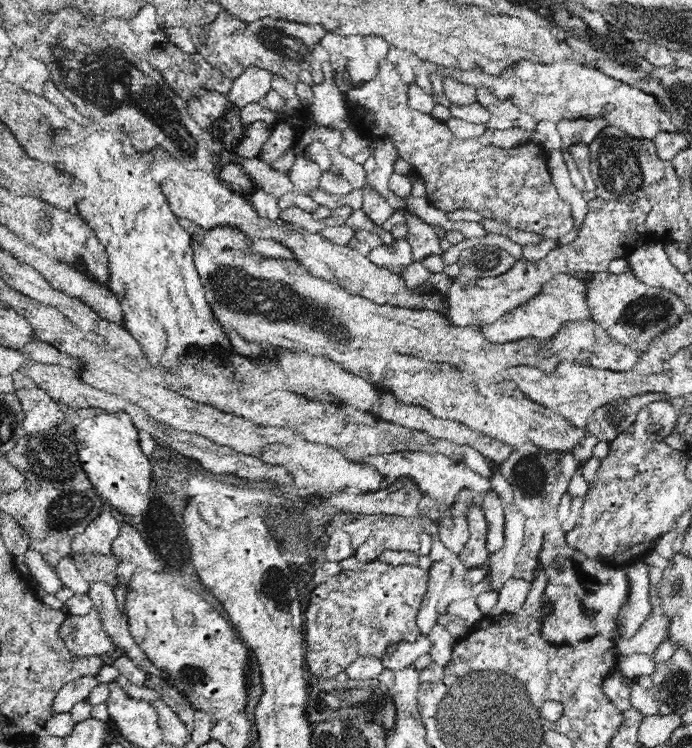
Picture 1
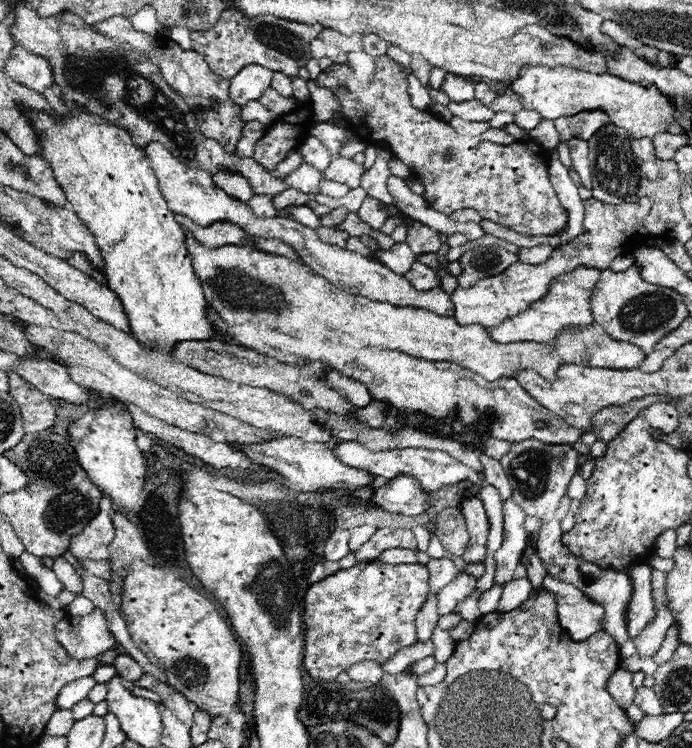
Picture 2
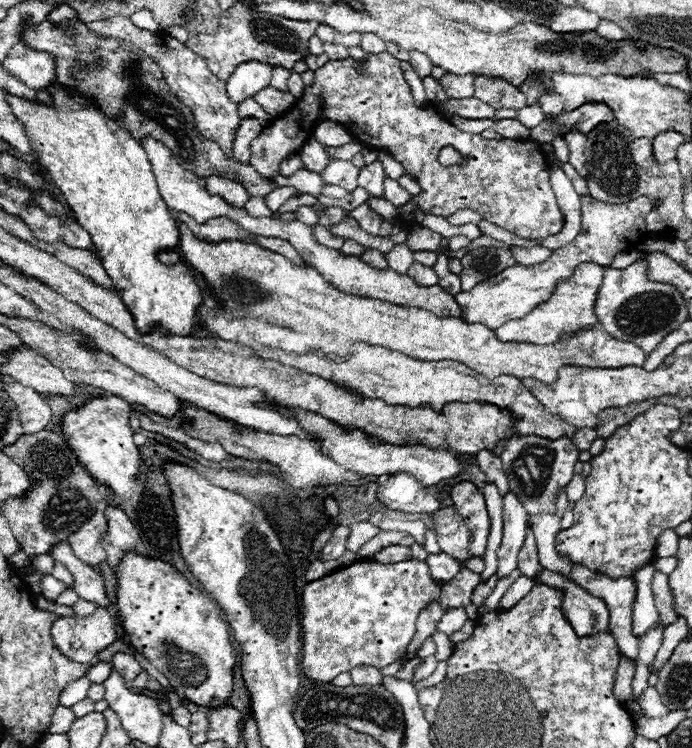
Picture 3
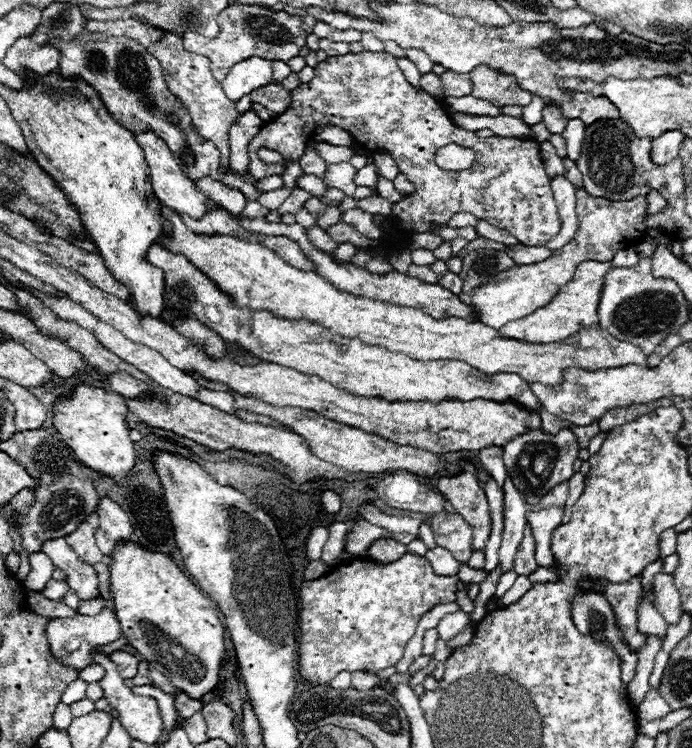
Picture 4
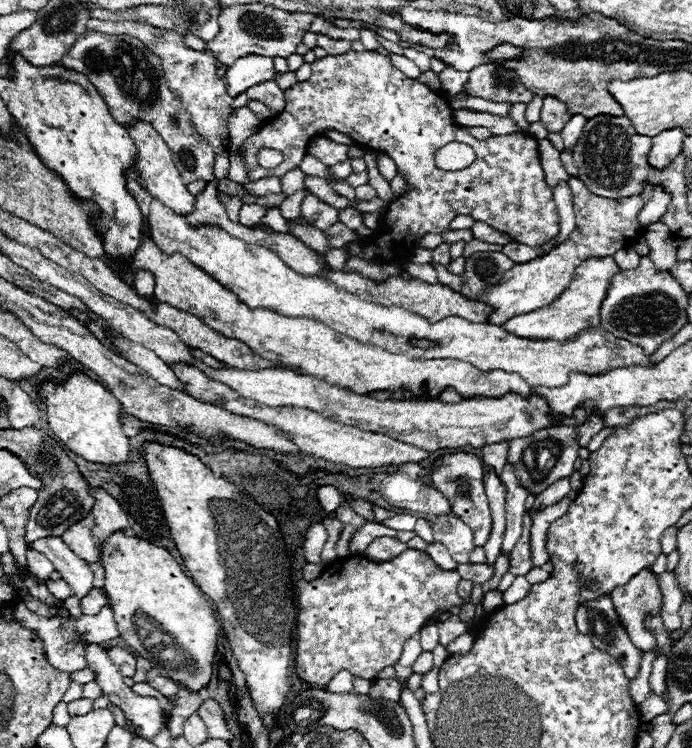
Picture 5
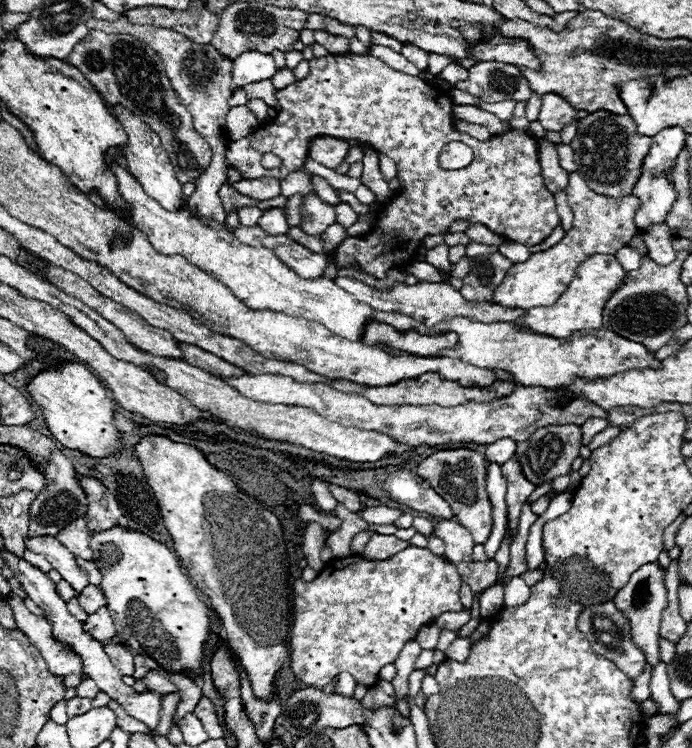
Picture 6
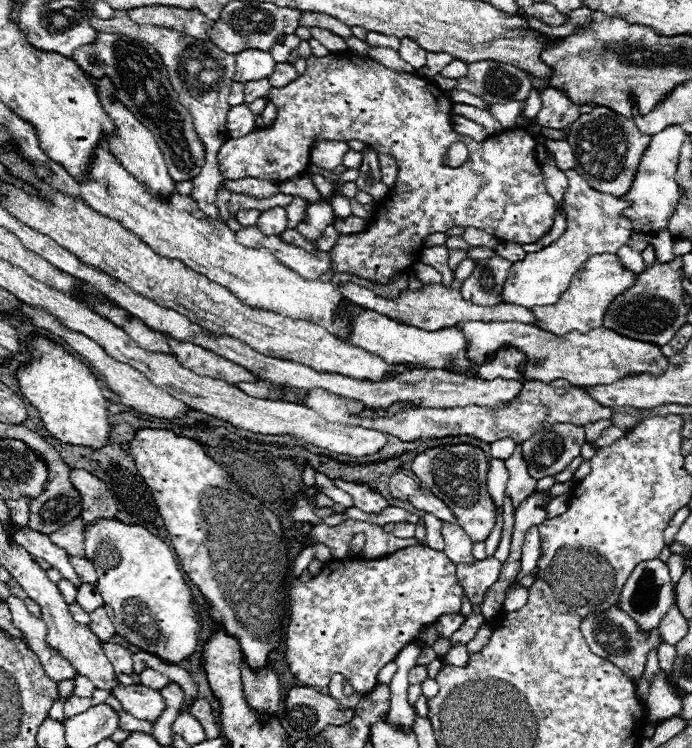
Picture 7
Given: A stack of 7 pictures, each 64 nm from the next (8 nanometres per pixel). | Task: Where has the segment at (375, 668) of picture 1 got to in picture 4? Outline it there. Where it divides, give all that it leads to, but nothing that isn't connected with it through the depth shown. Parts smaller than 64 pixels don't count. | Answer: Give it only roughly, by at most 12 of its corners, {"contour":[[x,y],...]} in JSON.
{"contour":[[368,672],[352,674],[352,688],[372,690],[380,678]]}

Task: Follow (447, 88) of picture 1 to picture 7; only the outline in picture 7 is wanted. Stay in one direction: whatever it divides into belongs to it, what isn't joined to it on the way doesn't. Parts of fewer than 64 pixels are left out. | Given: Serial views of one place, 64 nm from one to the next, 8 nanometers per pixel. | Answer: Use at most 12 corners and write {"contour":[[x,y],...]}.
{"contour":[[460,60],[450,62],[440,74],[444,78],[462,78],[468,72]]}

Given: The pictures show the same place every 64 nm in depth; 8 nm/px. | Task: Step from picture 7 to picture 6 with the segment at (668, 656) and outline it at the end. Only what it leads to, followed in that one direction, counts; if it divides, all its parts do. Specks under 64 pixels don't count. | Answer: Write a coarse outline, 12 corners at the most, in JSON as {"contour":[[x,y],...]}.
{"contour":[[660,638],[660,660],[670,664],[674,654],[674,644]]}

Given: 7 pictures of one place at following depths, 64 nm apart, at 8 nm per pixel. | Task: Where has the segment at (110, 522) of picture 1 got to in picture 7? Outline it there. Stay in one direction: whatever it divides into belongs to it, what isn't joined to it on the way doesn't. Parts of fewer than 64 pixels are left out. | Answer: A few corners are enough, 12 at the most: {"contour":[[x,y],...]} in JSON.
{"contour":[[80,518],[48,534],[70,556],[84,558],[84,522]]}

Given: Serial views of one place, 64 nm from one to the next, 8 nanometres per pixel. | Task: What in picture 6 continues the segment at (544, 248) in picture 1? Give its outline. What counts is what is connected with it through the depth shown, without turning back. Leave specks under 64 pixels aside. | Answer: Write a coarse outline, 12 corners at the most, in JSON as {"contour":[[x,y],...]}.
{"contour":[[504,242],[498,252],[510,262],[524,262],[530,250],[516,242]]}

